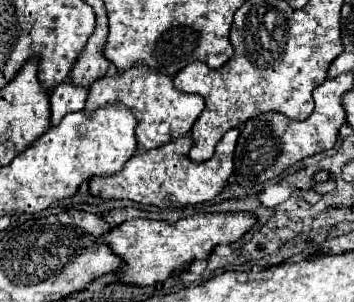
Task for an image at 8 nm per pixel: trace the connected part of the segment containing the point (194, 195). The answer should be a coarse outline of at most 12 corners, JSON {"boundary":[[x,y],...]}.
{"boundary":[[189,136],[139,148],[91,194],[173,208],[213,200],[233,172],[223,158],[189,160]]}

